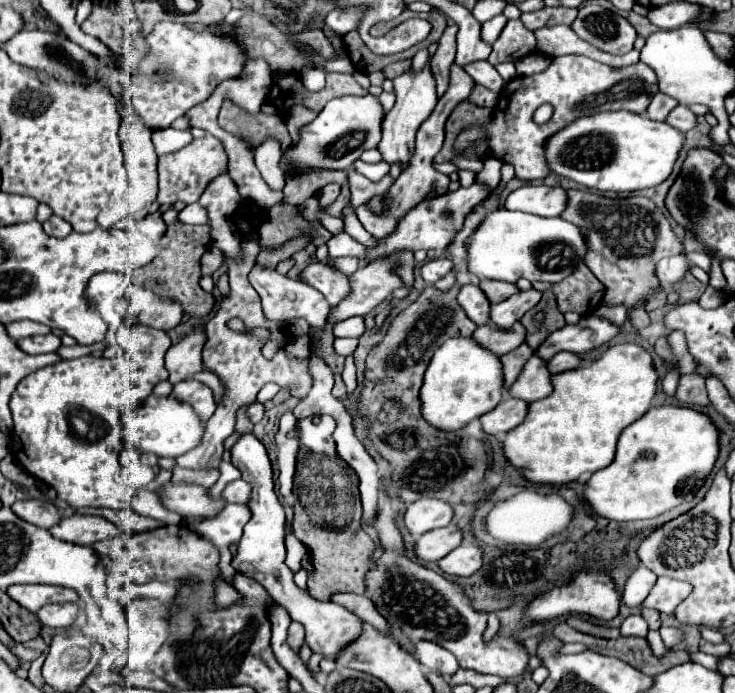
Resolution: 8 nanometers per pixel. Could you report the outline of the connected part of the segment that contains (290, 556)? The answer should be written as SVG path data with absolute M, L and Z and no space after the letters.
M289 530L287 536L285 536L285 548L287 548L287 560L285 560L285 564L293 572L297 572L301 568L301 558L307 554L307 548L295 538L293 530Z

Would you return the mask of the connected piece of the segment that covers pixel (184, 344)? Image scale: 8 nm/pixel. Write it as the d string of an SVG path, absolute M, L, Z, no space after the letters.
M197 326L179 344L167 350L165 366L169 370L169 382L173 384L183 382L203 370L201 366L203 344L205 344L205 332L203 332L203 326Z

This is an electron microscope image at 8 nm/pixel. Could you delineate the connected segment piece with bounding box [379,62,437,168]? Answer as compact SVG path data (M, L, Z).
M429 62L419 72L415 72L413 68L409 68L401 76L397 76L393 80L393 84L395 84L397 102L395 102L395 108L385 114L385 120L383 120L383 138L381 138L381 144L379 144L379 152L383 154L383 160L387 164L399 162L401 168L405 168L405 166L409 166L409 158L413 158L415 132L423 124L423 120L429 118L429 114L433 112L433 106L437 104L435 82L433 82L433 72L429 70Z

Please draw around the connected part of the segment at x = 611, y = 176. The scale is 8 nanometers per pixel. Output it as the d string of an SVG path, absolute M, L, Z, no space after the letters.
M599 112L583 116L547 140L545 154L551 172L569 178L585 188L633 192L661 184L673 172L673 164L683 148L685 134L667 122L655 122L647 116L621 112Z

